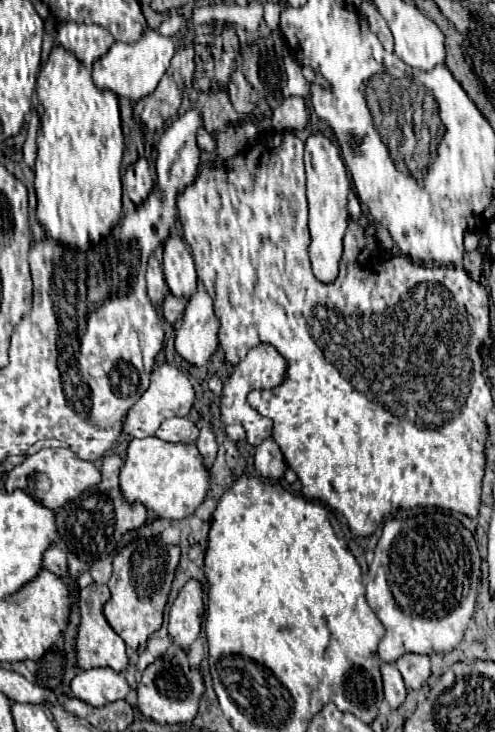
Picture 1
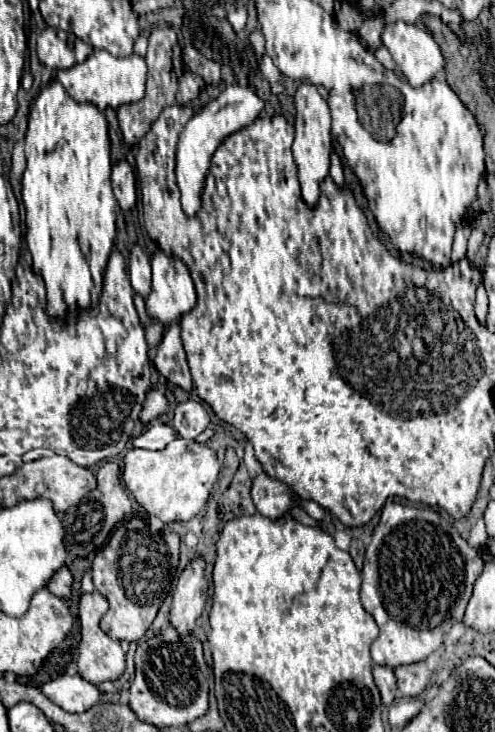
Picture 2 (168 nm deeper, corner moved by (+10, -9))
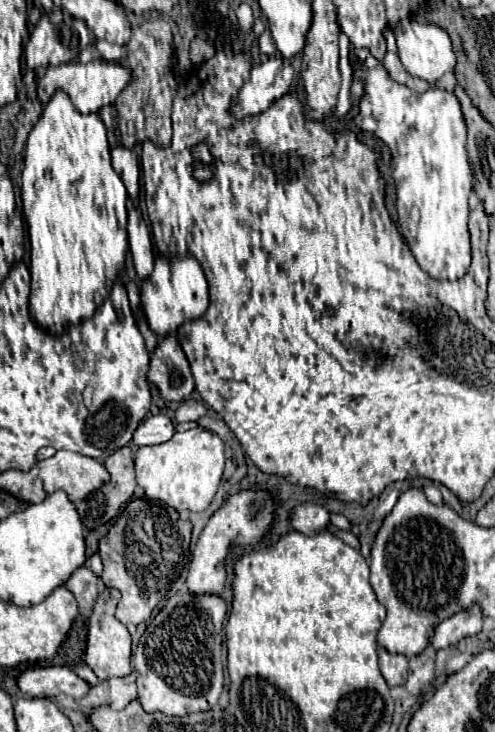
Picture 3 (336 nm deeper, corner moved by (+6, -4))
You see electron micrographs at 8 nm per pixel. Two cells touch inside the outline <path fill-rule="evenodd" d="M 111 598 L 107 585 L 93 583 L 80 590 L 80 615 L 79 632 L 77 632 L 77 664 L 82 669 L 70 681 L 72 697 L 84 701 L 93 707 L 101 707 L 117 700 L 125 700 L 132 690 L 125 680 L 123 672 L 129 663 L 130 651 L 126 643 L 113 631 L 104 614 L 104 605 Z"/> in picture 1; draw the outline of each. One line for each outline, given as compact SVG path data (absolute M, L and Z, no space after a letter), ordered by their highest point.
M93 583L80 590L80 615L79 632L77 632L77 664L82 670L93 668L109 668L117 673L123 673L129 663L130 651L126 643L113 631L104 614L104 605L111 598L110 589L107 585Z
M109 668L82 670L70 681L72 697L93 707L125 700L132 690L123 673Z

